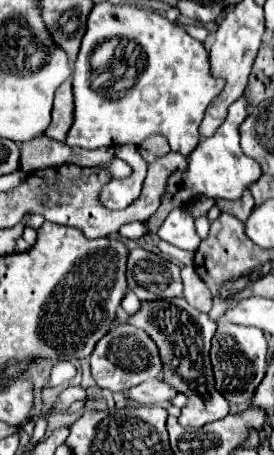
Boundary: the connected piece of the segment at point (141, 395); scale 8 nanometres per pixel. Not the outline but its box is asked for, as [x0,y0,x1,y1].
[128,380,178,406]

